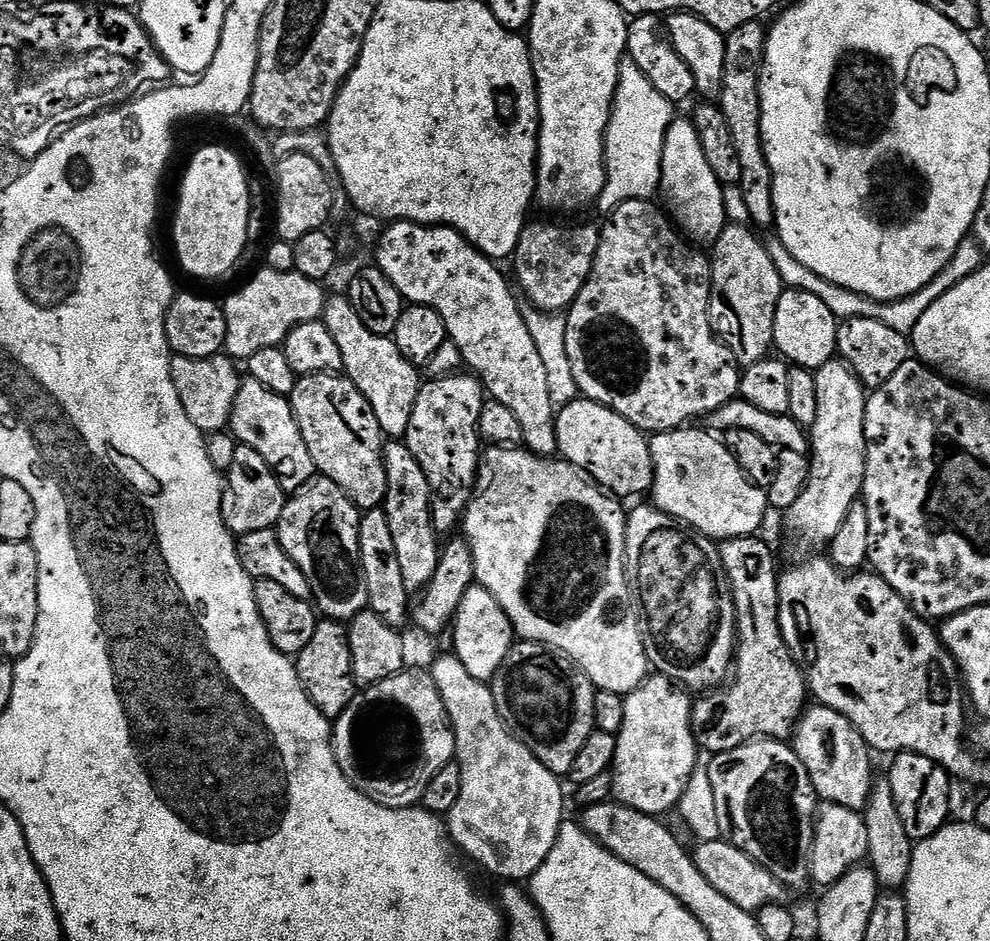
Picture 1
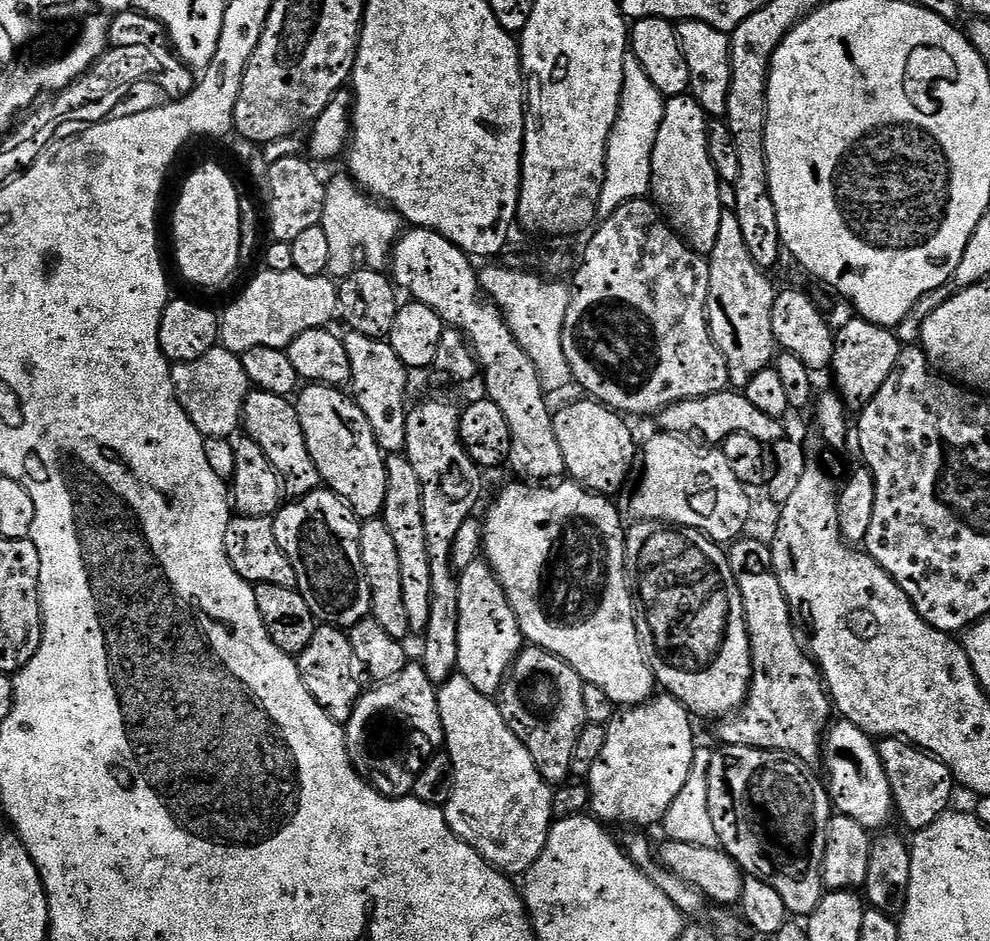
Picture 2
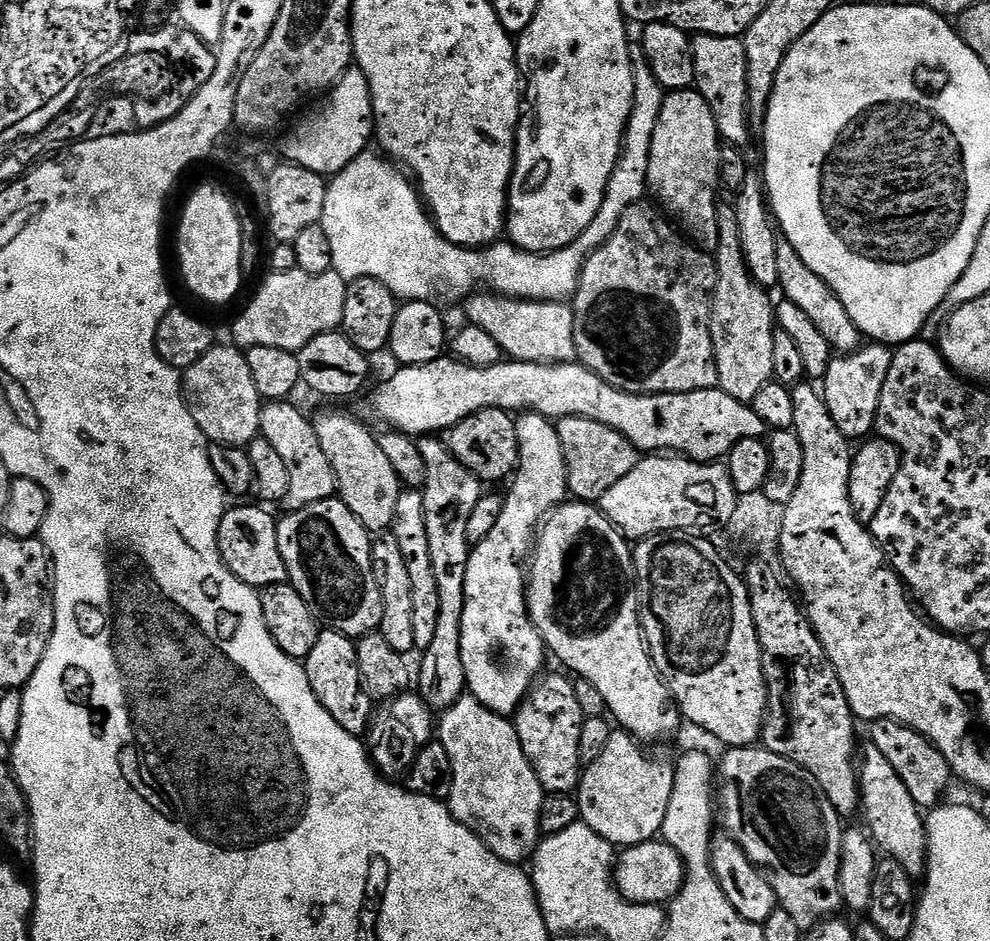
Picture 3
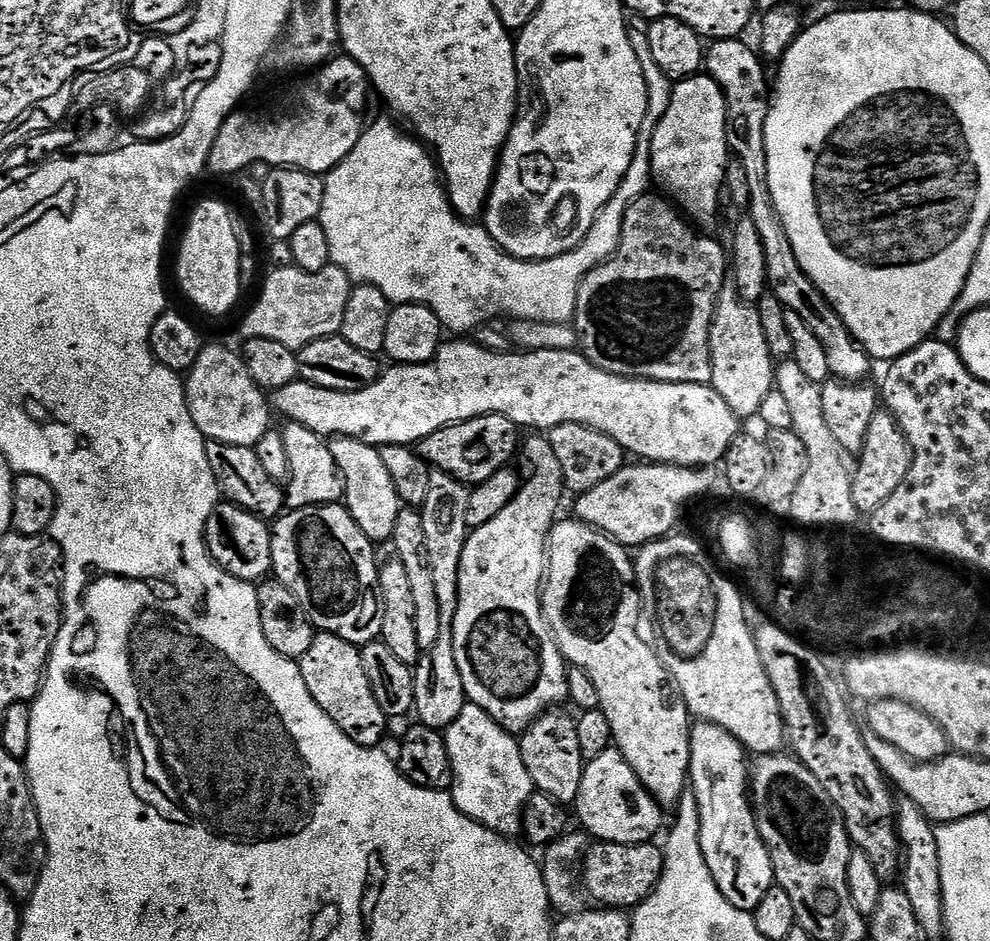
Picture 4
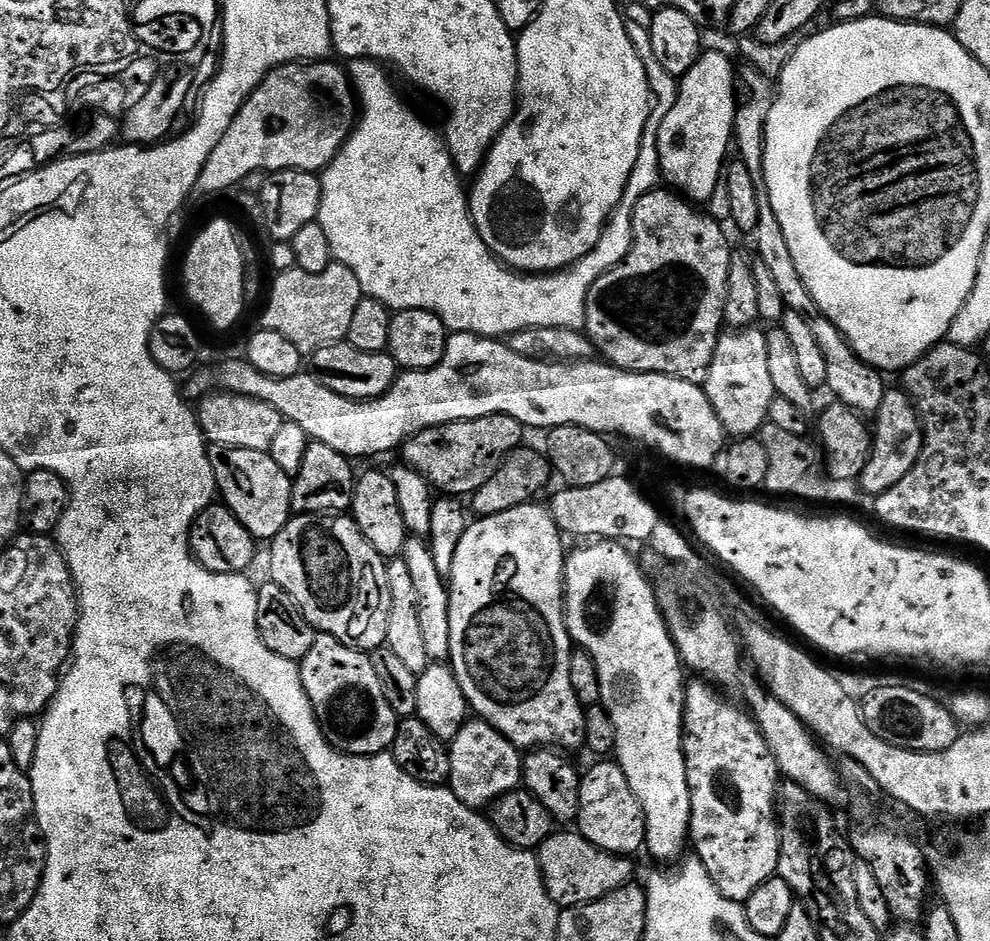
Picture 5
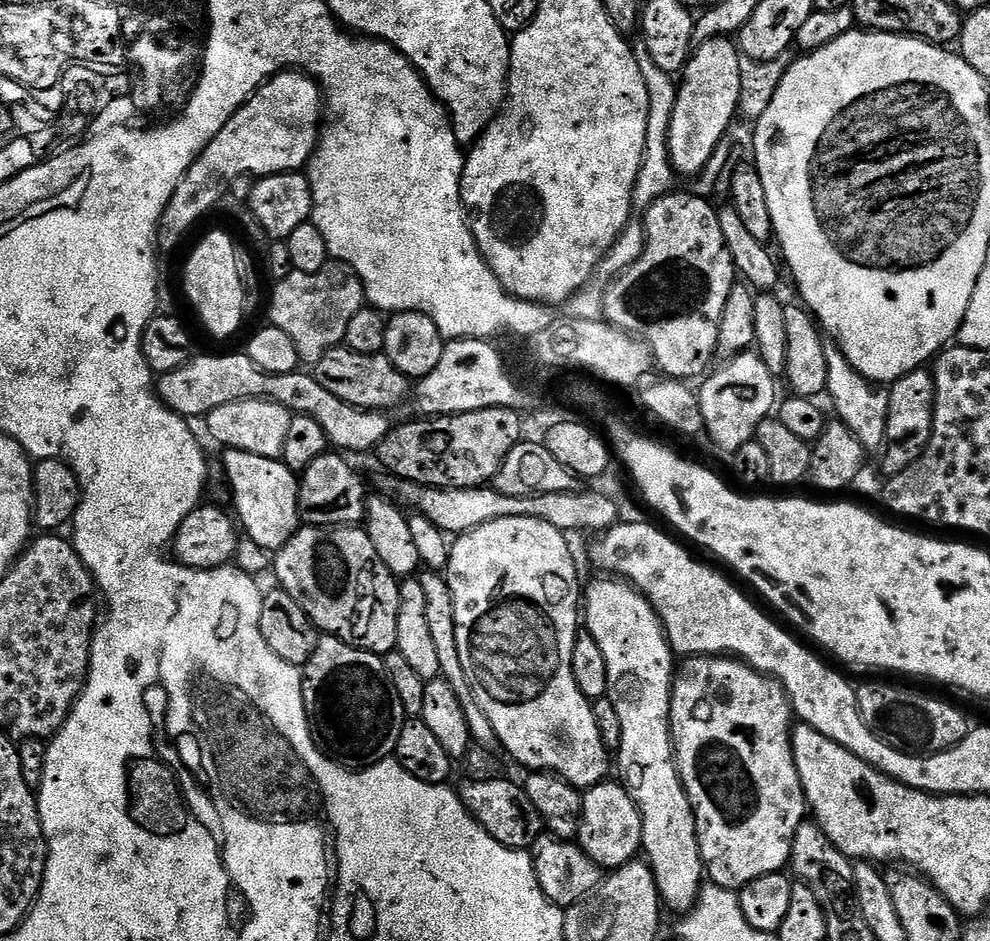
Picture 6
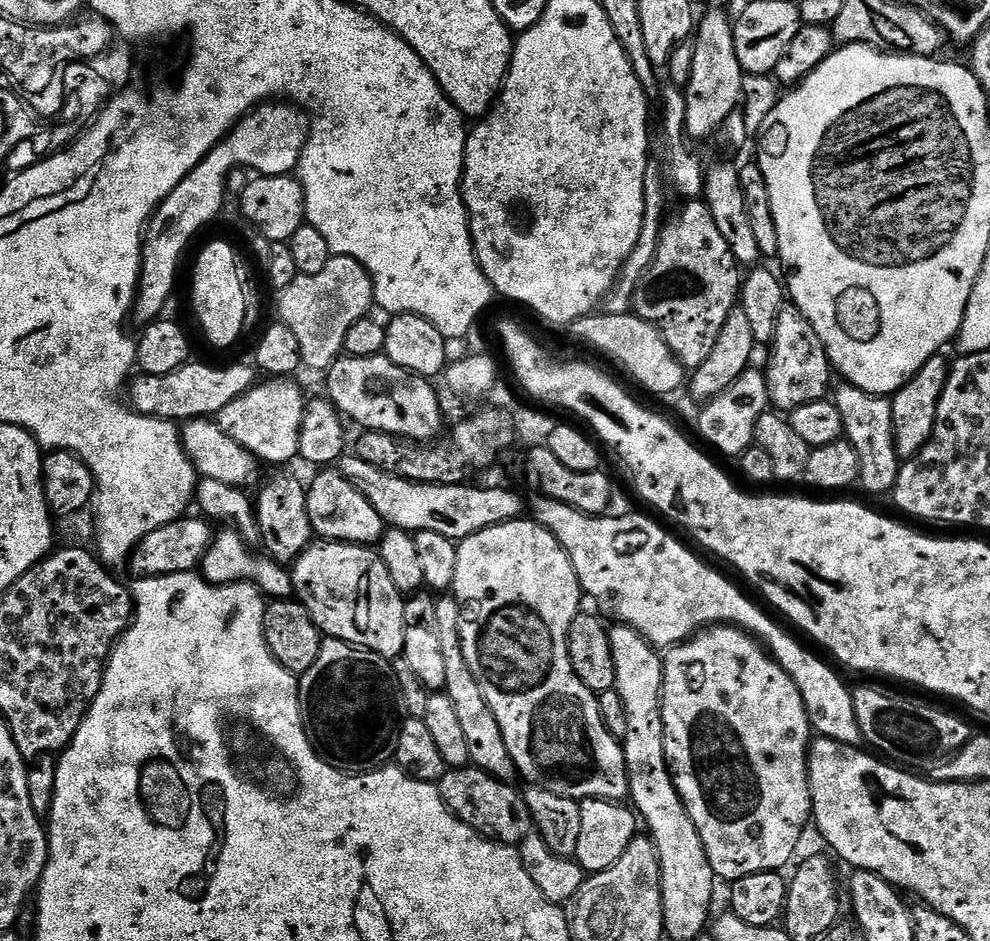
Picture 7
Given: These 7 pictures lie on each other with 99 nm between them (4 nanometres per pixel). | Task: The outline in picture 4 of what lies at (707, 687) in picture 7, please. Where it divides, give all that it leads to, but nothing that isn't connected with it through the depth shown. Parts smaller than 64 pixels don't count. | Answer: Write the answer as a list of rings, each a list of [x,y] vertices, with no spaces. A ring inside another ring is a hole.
[[[696,722],[691,725],[692,757],[688,766],[690,788],[698,802],[702,858],[722,890],[722,898],[738,910],[755,913],[766,890],[776,884],[768,847],[756,825],[750,799],[750,764],[744,761],[746,749],[722,726]]]

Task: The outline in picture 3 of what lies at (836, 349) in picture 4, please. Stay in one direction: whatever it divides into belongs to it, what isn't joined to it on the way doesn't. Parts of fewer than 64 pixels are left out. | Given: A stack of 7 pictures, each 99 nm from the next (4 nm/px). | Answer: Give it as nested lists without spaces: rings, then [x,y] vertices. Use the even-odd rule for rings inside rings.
[[[692,36],[695,91],[706,98],[710,114],[714,114],[716,129],[724,144],[743,149],[748,140],[748,95],[746,94],[746,50],[739,36]],[[777,239],[777,248],[778,288],[779,291],[784,291],[783,299],[794,302],[794,306],[799,306],[814,321],[814,326],[826,338],[826,342],[830,342],[833,353],[857,352],[866,338],[858,330],[858,326],[854,326],[854,318],[850,318],[846,306],[842,306],[842,298],[838,298],[838,294],[834,294],[834,290],[826,282],[822,282],[822,278],[818,278],[818,274],[814,274],[814,270],[810,270],[806,262],[802,262],[802,258],[798,258],[798,250],[794,250],[790,241]]]

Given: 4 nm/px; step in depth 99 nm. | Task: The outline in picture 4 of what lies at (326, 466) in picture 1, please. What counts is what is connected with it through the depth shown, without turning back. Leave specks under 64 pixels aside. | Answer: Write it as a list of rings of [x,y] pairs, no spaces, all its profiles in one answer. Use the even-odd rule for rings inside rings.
[[[345,436],[335,437],[330,447],[334,454],[334,462],[340,471],[340,479],[344,482],[343,503],[354,518],[354,522],[358,522],[358,530],[362,530],[362,534],[366,534],[370,541],[391,541],[402,501],[398,490],[394,490],[390,470],[386,470],[386,465],[382,462],[380,449]]]

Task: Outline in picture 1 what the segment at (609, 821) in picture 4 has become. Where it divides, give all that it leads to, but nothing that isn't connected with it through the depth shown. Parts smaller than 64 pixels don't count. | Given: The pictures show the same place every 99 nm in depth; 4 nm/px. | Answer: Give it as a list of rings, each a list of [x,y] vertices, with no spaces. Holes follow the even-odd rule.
[[[659,674],[649,675],[644,683],[639,684],[638,687],[632,692],[629,692],[624,697],[624,705],[626,706],[626,718],[622,721],[622,730],[616,737],[616,749],[614,750],[614,760],[611,766],[612,774],[612,794],[615,803],[625,804],[634,810],[638,810],[642,814],[650,814],[651,816],[663,817],[664,812],[668,812],[677,807],[682,798],[682,794],[686,790],[686,786],[690,782],[690,774],[694,774],[694,766],[696,765],[696,758],[698,749],[696,746],[696,739],[692,733],[692,706],[694,703],[693,697],[688,697],[689,693],[683,687],[677,686],[669,676],[661,676]]]

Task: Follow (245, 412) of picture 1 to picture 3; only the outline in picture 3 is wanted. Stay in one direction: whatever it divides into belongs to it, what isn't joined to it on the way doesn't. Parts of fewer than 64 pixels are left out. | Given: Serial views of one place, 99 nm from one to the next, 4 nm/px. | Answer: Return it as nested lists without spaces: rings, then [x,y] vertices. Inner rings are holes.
[[[268,402],[260,409],[260,435],[274,446],[274,451],[286,465],[286,474],[290,474],[290,490],[282,502],[288,512],[297,512],[314,502],[331,500],[337,495],[336,475],[322,454],[322,445],[318,442],[315,423],[307,420],[292,402]]]

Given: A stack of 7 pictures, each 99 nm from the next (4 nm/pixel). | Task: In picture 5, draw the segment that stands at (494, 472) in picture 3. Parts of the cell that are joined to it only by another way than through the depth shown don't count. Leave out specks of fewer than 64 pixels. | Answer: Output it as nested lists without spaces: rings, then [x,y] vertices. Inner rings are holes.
[[[483,416],[473,420],[459,420],[442,426],[434,426],[414,434],[402,445],[403,463],[407,464],[437,493],[452,498],[468,498],[477,492],[498,470],[498,466],[515,448],[521,447],[520,440],[526,435],[524,425],[509,416]]]

